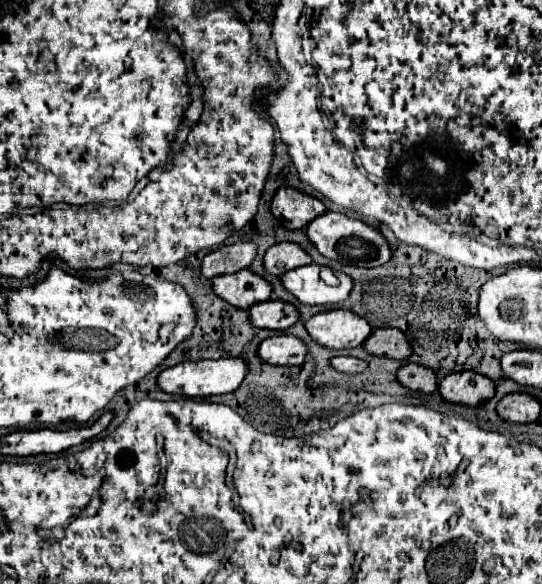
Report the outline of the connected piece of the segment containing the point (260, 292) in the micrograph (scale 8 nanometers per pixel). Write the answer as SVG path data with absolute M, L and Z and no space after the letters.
M239 270L235 274L217 276L213 280L213 288L215 288L215 294L219 294L223 300L243 310L251 308L253 304L267 302L273 290L263 276L251 270Z

